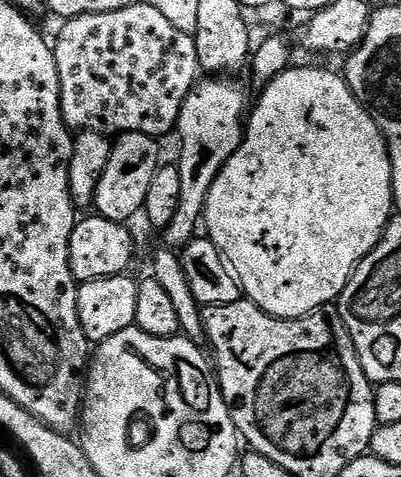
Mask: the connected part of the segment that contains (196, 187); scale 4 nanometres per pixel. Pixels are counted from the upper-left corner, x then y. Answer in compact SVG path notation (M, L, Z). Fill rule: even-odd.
M208 76L197 81L183 102L176 122L175 133L180 144L176 165L179 168L181 195L174 220L166 231L166 237L173 242L169 243L176 248L187 245L195 237L214 180L230 156L241 146L247 107L246 90L242 83L228 78L231 77Z

